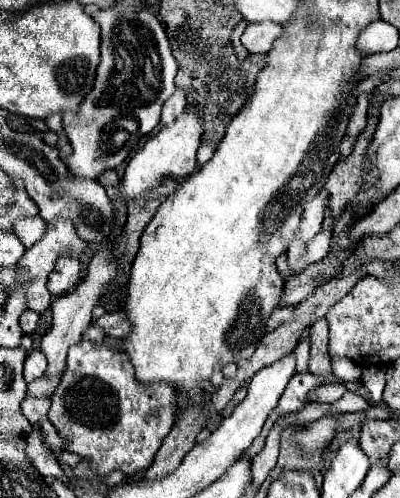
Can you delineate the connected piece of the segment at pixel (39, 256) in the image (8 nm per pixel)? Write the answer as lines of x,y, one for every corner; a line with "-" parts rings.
56,217
56,219
52,219
50,223
46,223
46,233
42,235
42,239
40,239
38,243
34,243
30,249
26,249
22,261
18,263
18,265
20,265
22,269
26,269
28,275
30,275
30,285
28,285
28,295
26,295
26,297
28,297
28,309
32,309
32,311
36,311
36,313
44,313
44,311
50,307
52,297
48,295
46,281
48,281
48,273
54,269
58,257
60,257
60,255
66,255
66,253
80,257
86,249
88,249
88,243
82,241
80,237
76,237
76,229
74,229
74,225
72,225
70,219
66,219
66,217

